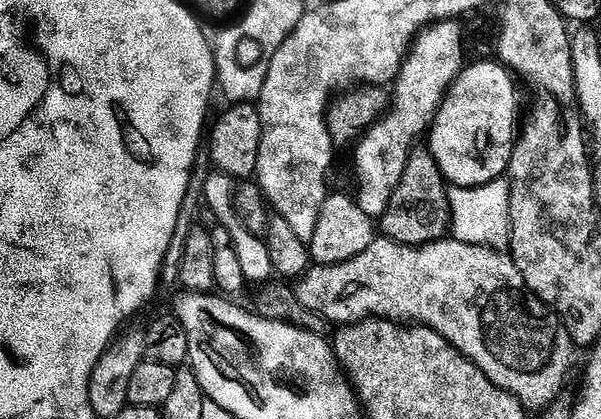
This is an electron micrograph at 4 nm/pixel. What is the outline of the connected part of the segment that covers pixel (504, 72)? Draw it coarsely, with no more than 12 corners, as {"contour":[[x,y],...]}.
{"contour":[[466,65],[427,146],[454,187],[500,179],[519,139],[517,78]]}

